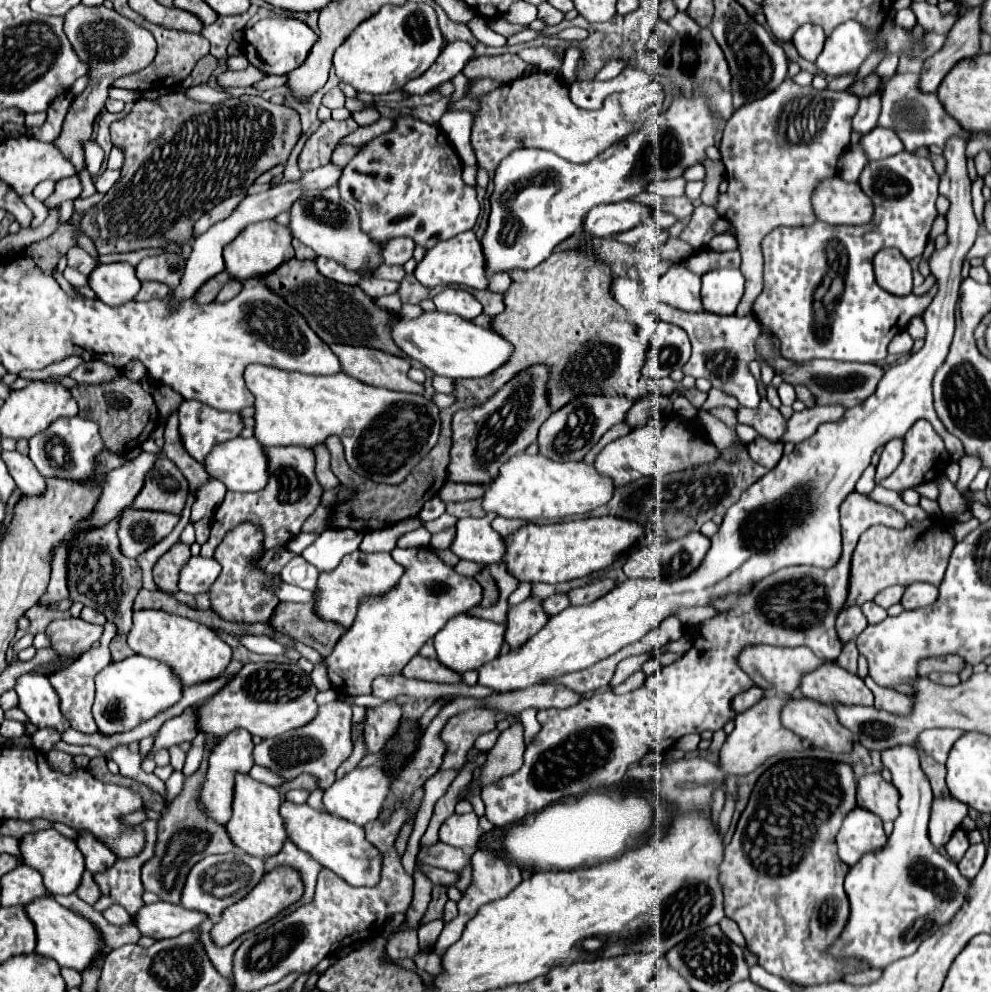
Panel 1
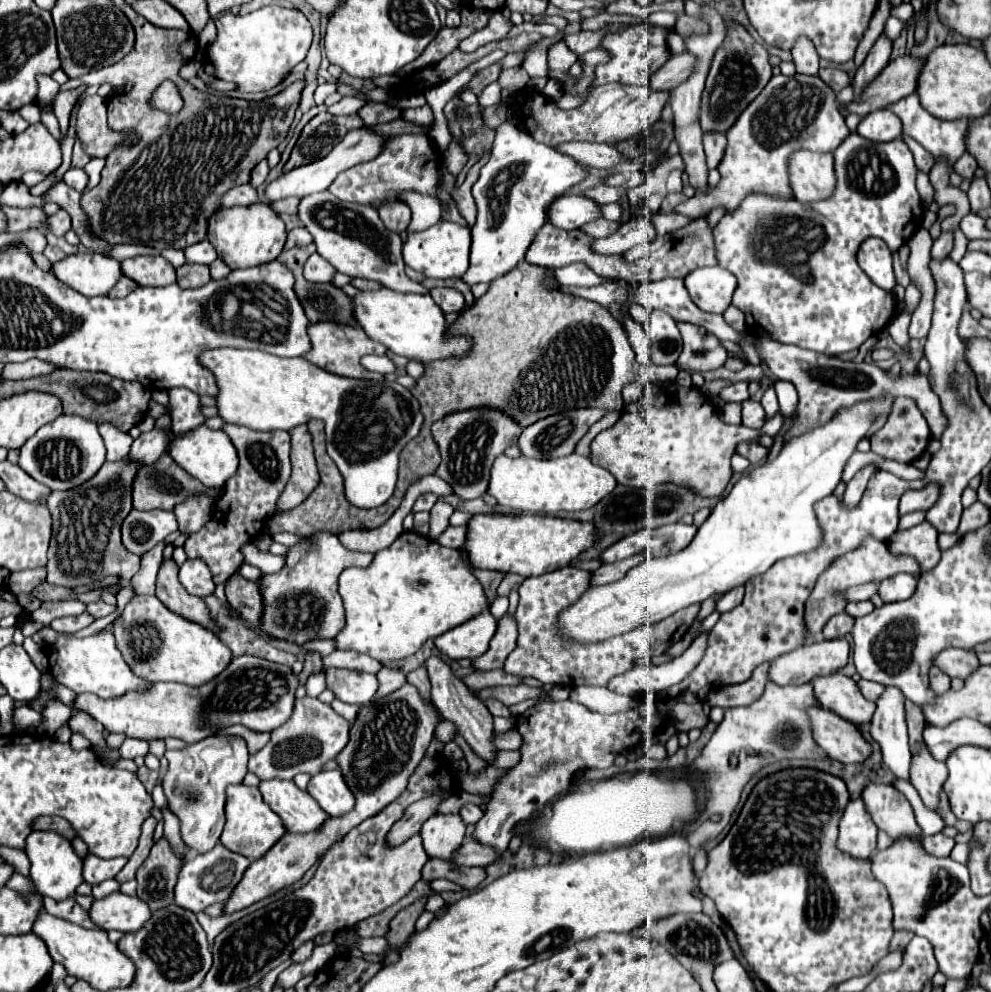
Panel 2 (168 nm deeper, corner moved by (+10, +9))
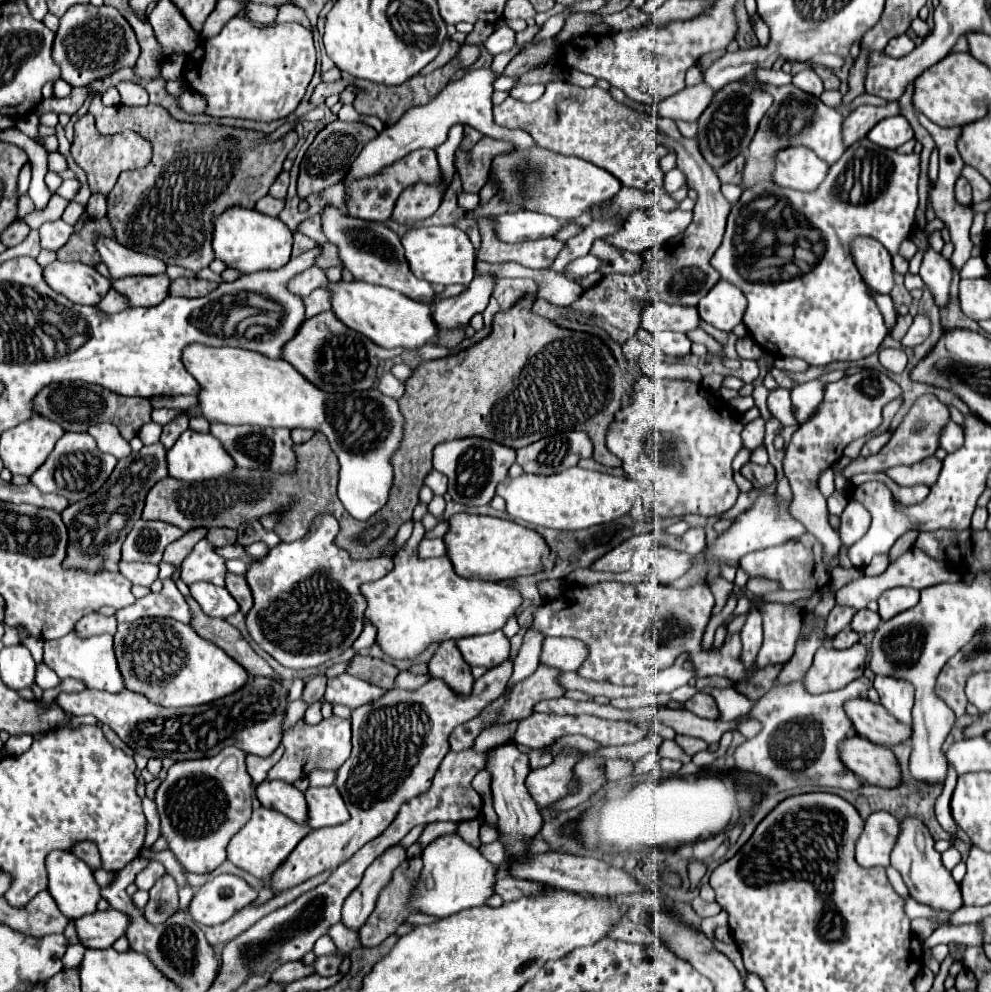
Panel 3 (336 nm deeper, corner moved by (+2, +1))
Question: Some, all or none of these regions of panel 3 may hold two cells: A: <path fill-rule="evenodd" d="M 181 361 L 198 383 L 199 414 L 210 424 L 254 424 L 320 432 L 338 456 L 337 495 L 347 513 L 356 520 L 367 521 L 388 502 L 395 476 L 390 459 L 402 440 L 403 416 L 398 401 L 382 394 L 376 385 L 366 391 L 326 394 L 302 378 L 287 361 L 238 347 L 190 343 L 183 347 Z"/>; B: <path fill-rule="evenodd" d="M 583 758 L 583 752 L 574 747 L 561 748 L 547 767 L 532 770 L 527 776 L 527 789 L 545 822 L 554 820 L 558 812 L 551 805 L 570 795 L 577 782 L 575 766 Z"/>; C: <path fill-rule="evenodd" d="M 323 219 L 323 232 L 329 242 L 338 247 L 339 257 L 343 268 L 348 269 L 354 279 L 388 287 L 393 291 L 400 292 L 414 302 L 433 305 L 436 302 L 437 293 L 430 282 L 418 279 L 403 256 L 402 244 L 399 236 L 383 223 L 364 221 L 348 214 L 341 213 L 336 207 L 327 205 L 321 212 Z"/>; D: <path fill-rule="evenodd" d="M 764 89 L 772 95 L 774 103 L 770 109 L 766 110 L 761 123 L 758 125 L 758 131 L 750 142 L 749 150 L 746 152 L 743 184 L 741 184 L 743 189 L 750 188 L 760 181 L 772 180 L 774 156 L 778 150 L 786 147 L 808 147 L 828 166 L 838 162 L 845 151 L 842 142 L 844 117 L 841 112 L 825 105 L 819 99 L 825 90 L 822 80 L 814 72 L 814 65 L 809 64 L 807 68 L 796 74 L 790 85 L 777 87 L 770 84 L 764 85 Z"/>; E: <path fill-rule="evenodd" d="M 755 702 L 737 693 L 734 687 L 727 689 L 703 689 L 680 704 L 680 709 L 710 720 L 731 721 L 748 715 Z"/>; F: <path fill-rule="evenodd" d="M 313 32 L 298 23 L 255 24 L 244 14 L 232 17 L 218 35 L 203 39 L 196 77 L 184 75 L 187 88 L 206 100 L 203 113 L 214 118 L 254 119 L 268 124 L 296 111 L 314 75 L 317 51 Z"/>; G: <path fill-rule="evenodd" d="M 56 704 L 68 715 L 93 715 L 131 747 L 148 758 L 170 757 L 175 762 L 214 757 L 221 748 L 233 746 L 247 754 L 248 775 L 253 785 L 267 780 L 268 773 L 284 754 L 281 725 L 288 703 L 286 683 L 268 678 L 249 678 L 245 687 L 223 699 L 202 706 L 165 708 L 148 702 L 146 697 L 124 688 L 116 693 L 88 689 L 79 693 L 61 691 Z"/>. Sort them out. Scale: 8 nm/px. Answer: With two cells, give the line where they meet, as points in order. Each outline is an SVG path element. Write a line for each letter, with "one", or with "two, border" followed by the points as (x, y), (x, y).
A: one
B: one
C: one
D: two, border (791, 83), (808, 94), (818, 97)
E: two, border (703, 690), (714, 698), (721, 719)
F: one
G: two, border (281, 744), (266, 757), (247, 754)

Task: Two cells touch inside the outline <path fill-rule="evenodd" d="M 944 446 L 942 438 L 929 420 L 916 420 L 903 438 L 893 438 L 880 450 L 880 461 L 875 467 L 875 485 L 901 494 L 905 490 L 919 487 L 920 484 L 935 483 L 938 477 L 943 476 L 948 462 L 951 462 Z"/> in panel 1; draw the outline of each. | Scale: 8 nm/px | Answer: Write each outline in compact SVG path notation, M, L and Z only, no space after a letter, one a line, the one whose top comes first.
M916 420L903 437L903 456L900 465L891 475L880 481L880 485L901 494L905 490L919 487L920 484L935 483L938 477L943 476L948 462L951 462L950 455L944 446L942 438L936 433L929 420Z
M893 438L880 450L880 461L875 467L875 485L891 475L897 466L900 465L903 456L903 438Z

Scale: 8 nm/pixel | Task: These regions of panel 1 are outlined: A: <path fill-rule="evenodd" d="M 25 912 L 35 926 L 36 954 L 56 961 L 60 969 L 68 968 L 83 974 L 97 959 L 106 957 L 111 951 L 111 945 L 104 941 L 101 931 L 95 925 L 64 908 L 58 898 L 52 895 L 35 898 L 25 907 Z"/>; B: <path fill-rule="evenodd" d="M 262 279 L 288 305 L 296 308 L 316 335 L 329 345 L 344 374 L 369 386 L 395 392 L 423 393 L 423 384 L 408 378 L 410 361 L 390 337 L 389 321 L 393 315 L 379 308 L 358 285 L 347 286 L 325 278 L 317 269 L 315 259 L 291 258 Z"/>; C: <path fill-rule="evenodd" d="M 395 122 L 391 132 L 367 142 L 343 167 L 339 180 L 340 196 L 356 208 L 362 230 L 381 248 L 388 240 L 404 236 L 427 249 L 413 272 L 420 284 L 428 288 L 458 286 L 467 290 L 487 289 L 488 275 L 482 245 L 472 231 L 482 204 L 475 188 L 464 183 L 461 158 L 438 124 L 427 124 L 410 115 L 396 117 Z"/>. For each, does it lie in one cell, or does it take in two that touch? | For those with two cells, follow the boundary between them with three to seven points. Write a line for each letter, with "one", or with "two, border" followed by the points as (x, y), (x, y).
A: one
B: two, border (329, 345), (332, 343), (364, 345), (376, 347), (404, 357)
C: two, border (471, 230), (461, 231), (448, 239), (437, 241), (427, 249)

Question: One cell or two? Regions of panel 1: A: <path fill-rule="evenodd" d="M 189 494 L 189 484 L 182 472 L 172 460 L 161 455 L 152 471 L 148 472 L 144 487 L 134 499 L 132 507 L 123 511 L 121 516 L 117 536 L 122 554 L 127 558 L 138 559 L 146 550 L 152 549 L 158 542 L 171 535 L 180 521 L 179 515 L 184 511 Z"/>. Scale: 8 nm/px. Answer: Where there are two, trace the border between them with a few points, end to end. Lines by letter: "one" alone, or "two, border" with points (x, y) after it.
A: two, border (132, 507), (136, 509), (167, 511), (178, 515)

